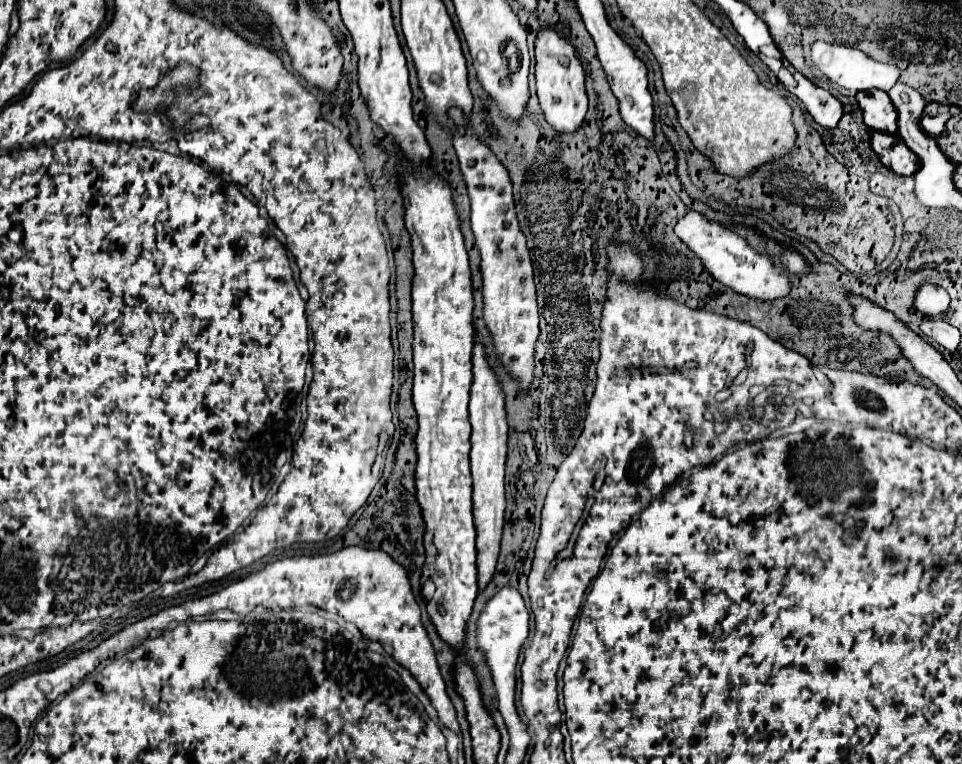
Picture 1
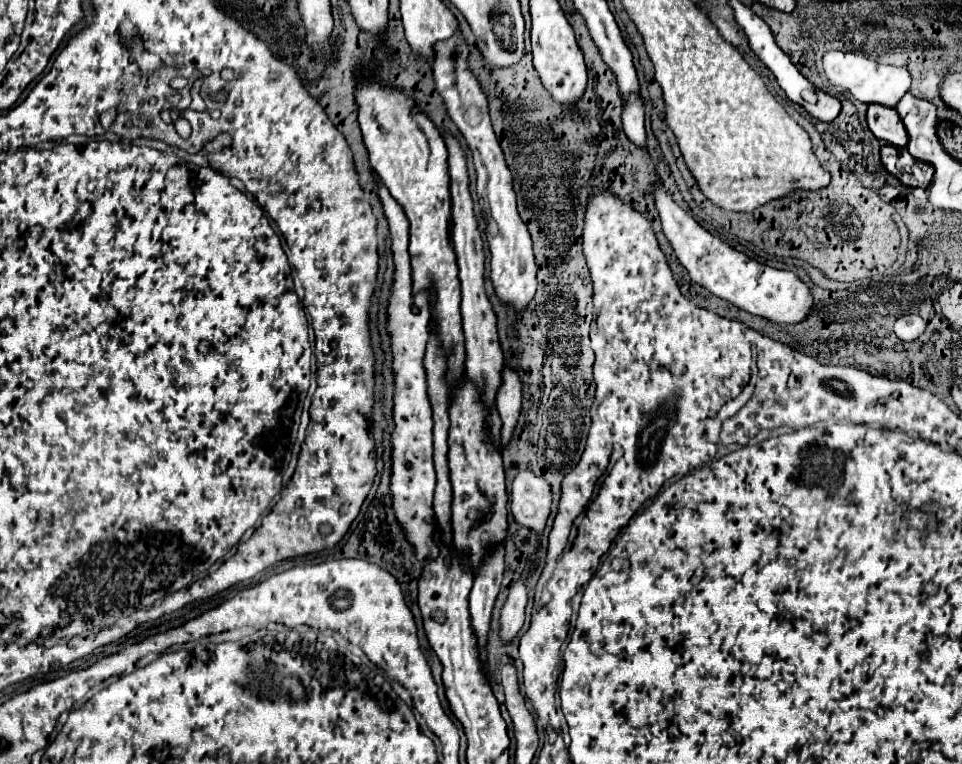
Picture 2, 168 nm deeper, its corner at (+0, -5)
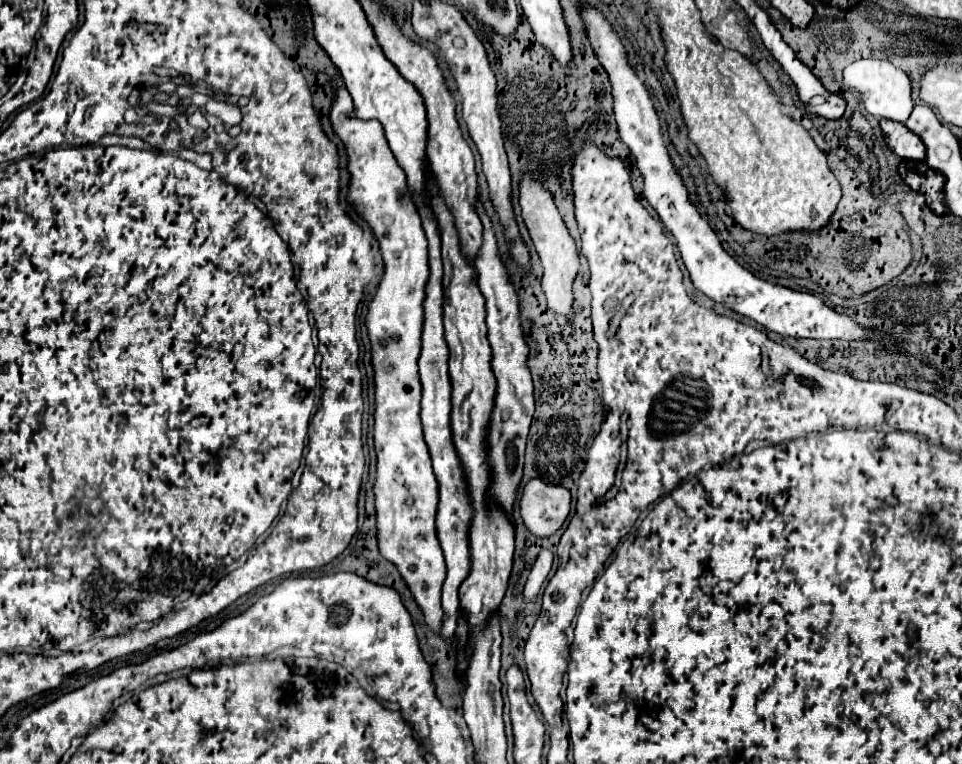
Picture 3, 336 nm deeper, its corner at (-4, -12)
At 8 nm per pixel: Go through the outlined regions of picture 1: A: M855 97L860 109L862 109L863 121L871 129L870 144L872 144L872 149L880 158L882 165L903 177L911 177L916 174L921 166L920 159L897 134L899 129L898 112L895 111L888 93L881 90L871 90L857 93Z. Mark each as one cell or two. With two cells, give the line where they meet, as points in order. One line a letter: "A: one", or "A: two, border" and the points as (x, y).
A: two, border (871, 130), (884, 132), (896, 134)

